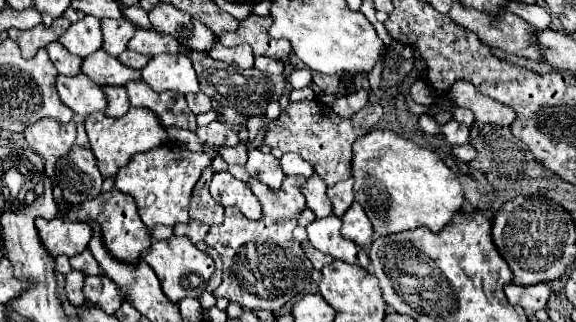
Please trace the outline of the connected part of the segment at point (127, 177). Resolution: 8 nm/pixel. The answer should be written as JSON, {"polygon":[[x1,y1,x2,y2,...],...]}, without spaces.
{"polygon":[[162,144,150,152,134,154,130,162,118,170,116,188,134,196,140,218,148,228,156,224,186,224,190,220,188,206,192,188,208,164,210,158,204,152,190,152,178,144]]}

